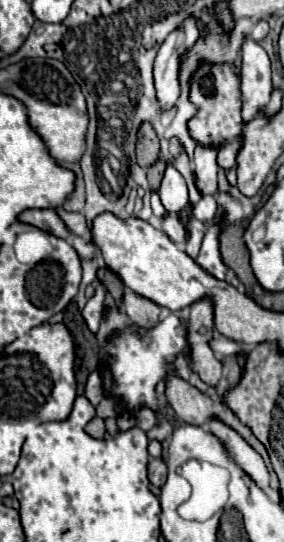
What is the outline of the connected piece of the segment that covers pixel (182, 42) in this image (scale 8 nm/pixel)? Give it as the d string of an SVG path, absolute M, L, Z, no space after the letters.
M187 16L183 24L177 30L173 30L161 44L153 70L157 102L161 104L161 108L171 108L177 102L181 92L179 86L181 60L189 52L189 48L197 42L197 36L199 36L197 20L193 16Z

